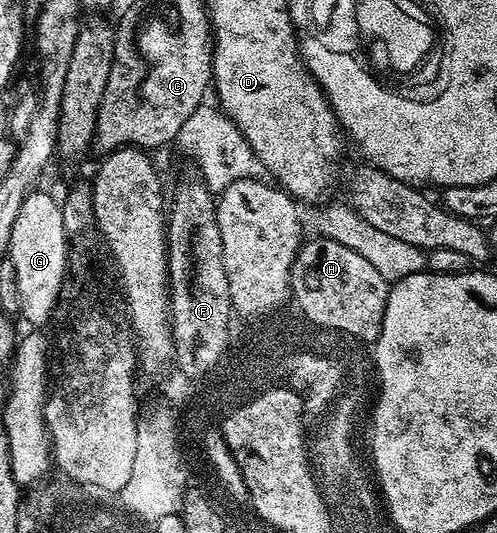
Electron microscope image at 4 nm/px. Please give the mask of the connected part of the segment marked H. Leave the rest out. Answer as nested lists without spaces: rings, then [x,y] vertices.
[[[323,235],[317,239],[307,239],[298,249],[293,266],[295,285],[291,288],[292,300],[300,310],[309,312],[314,320],[346,328],[346,331],[357,332],[358,336],[379,335],[391,289],[382,273],[385,271],[368,262],[368,258],[356,254],[356,250],[340,246],[340,242]]]

